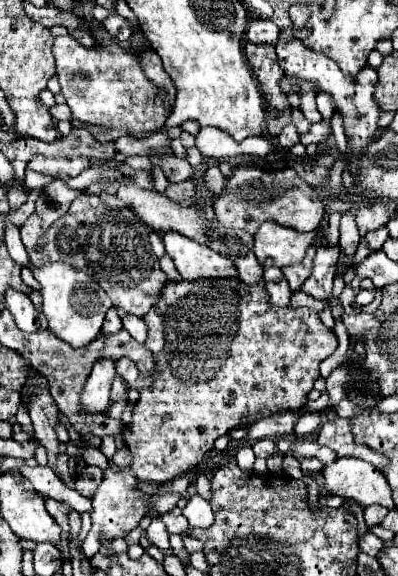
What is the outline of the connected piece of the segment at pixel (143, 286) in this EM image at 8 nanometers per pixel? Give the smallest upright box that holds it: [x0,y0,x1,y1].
[20,202,170,316]

